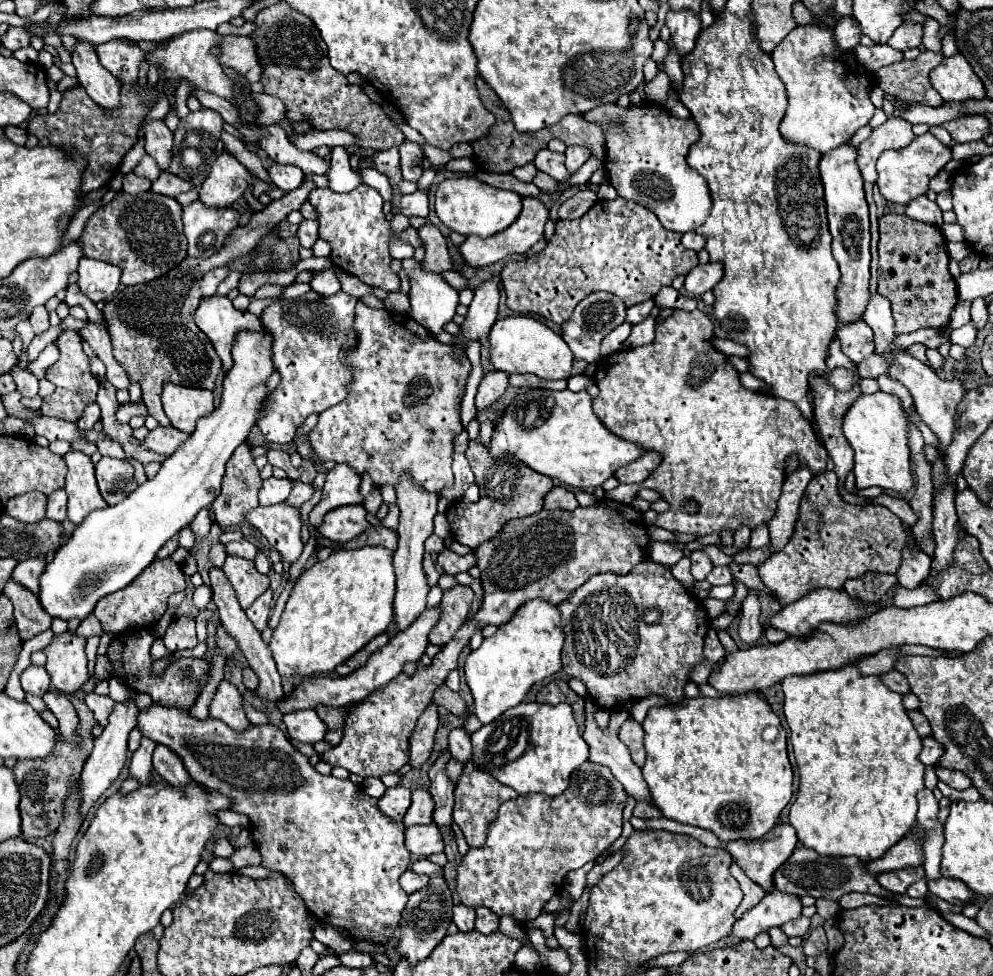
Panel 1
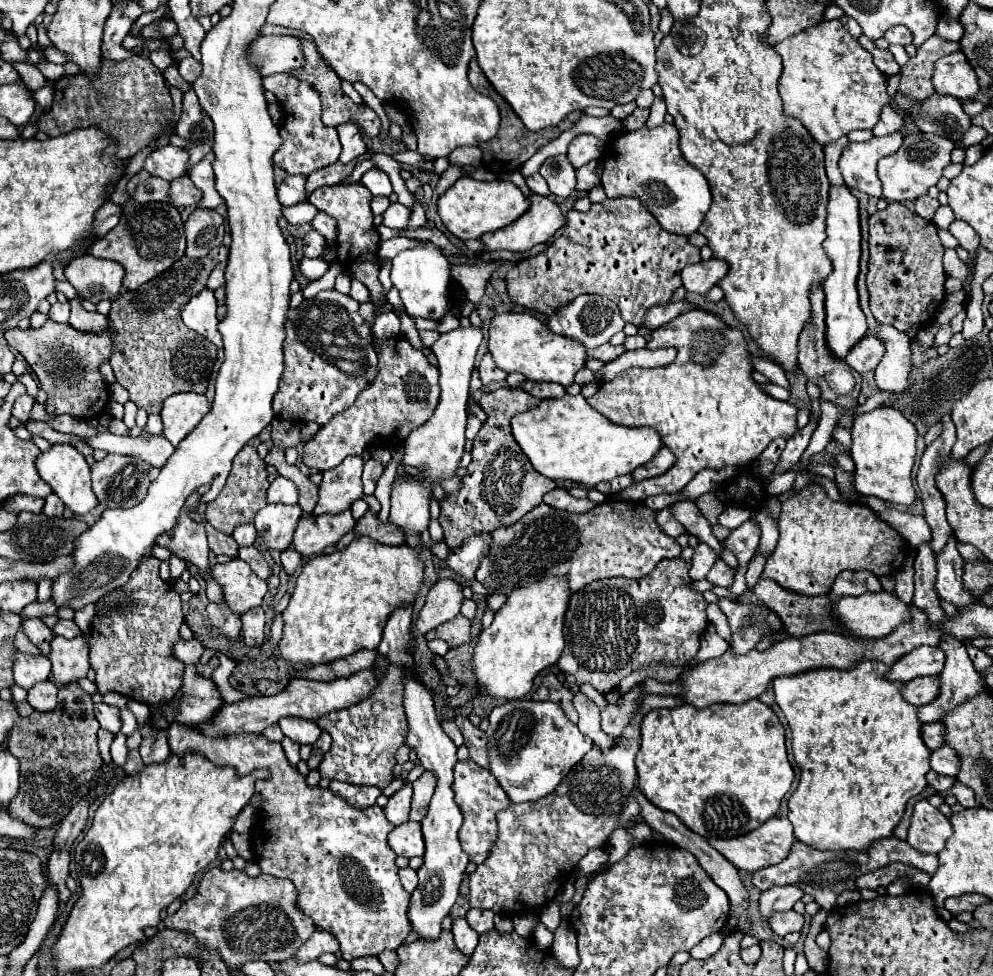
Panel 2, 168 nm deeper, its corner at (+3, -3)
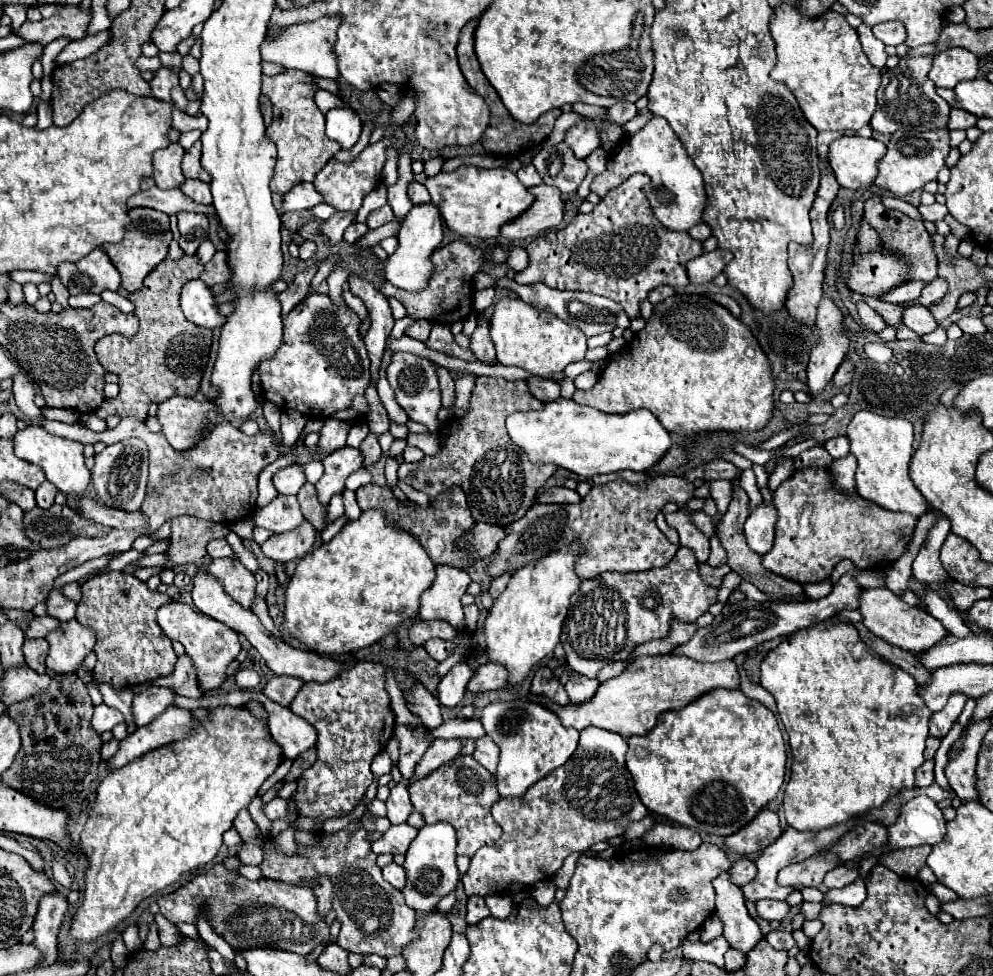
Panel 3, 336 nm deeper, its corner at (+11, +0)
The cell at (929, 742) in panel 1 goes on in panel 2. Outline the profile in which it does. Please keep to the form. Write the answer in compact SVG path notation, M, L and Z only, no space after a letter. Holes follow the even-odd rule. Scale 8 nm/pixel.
M943 744L941 748L937 748L937 750L931 752L929 764L931 764L931 770L935 770L939 774L957 776L957 772L959 772L959 758L953 752L953 748L949 748L947 744Z

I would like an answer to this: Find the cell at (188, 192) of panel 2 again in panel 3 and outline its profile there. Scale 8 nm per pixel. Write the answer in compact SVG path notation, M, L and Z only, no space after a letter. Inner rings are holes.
M187 179L187 181L185 181L185 185L181 185L181 191L183 191L187 197L191 197L193 201L197 201L197 203L205 203L205 205L209 205L209 203L211 203L209 183Z

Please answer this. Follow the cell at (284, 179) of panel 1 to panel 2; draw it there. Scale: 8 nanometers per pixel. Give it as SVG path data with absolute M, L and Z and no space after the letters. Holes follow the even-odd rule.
M287 174L285 180L277 188L277 196L279 196L279 202L283 206L293 206L297 202L307 200L307 196L305 196L305 176Z

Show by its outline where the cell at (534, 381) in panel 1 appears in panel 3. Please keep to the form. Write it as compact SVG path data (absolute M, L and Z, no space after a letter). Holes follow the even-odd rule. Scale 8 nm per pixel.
M533 377L533 379L529 379L527 383L529 383L531 393L533 393L539 401L549 403L549 401L557 401L557 399L559 399L559 383L557 383L557 381Z

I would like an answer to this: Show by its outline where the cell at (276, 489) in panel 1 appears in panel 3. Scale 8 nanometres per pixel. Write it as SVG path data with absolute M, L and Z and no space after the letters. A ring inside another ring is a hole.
M293 463L293 465L285 467L285 469L279 469L273 475L273 483L275 483L275 489L281 495L297 495L299 489L307 483L305 473L303 473L303 465Z

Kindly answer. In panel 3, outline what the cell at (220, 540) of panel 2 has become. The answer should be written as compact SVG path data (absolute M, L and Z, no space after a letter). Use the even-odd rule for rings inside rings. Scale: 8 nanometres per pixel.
M189 515L171 519L171 527L173 539L169 549L165 551L167 559L171 561L171 569L175 569L177 565L199 561L203 555L207 555L205 545L211 539L223 539L229 533L227 525L217 525L213 521Z

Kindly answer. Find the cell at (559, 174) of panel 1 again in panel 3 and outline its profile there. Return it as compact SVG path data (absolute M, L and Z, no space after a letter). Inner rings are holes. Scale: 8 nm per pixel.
M565 143L543 145L541 151L533 157L533 165L543 183L555 185L565 195L575 193L589 171L585 161L577 159Z

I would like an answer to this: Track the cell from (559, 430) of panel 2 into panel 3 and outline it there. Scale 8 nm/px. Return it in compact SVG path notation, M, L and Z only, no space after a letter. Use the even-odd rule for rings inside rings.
M557 399L547 403L541 411L509 415L507 433L533 463L555 463L585 479L623 469L645 473L657 465L671 447L669 431L647 409L609 415L593 407L579 405L573 399Z

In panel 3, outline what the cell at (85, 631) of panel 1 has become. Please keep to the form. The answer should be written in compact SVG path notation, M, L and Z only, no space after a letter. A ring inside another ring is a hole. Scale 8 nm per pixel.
M45 615L45 617L35 617L35 619L29 623L27 631L25 631L25 639L45 637L45 635L47 635L49 631L53 631L57 625L59 625L59 621L53 619L53 617L49 617L49 615Z

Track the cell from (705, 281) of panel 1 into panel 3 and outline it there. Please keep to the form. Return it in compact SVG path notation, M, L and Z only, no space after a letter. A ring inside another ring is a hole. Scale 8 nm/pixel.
M715 249L711 253L703 253L701 257L695 257L687 265L687 273L689 273L691 283L713 281L731 259L733 259L733 253L727 253L723 249Z

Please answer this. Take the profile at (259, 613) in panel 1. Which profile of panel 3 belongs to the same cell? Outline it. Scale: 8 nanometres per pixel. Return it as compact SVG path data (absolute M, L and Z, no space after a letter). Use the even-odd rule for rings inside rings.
M169 603L157 609L157 621L161 629L169 635L169 639L179 641L185 647L185 653L191 657L195 669L197 669L197 683L203 693L221 687L223 681L227 679L227 665L239 655L241 645L239 637L231 627L207 617L207 615L197 613L191 605L185 603Z

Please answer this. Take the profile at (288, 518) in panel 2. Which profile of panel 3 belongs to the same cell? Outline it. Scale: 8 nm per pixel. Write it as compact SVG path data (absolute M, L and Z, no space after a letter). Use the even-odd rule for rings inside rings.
M277 495L267 507L257 509L253 519L257 527L265 527L273 533L285 533L285 531L297 529L305 521L295 495L291 497Z

